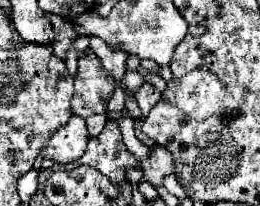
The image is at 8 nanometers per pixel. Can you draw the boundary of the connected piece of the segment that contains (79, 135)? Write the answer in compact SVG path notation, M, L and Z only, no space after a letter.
M74 115L64 127L60 127L50 137L46 147L42 149L42 155L48 159L54 159L56 163L70 163L80 159L80 155L84 155L86 145L88 145L86 123L84 119Z

